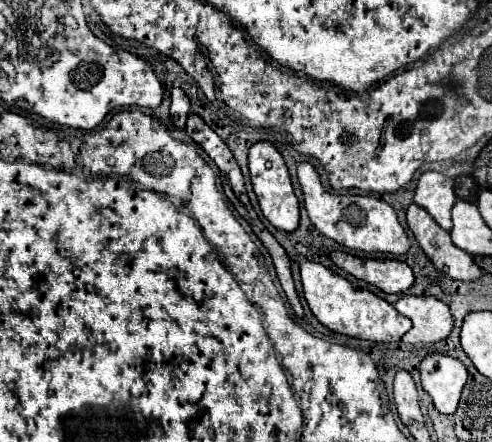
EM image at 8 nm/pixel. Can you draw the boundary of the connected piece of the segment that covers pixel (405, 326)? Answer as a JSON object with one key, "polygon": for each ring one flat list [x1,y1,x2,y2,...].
{"polygon":[[306,261,300,265,300,273,302,273,302,285,304,285,304,299,310,311,322,325,326,325,334,333,376,341,376,343,394,343,394,341,400,341,402,335,412,327,410,319,400,315,390,303,370,293,368,289,352,287,348,279,332,273,320,263]]}

